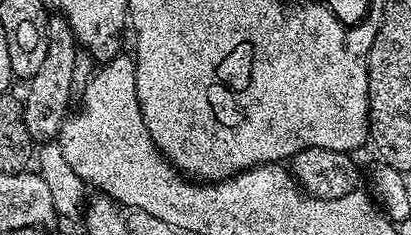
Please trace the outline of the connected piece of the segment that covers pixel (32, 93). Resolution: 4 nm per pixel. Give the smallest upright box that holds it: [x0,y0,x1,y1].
[22,16,80,144]

